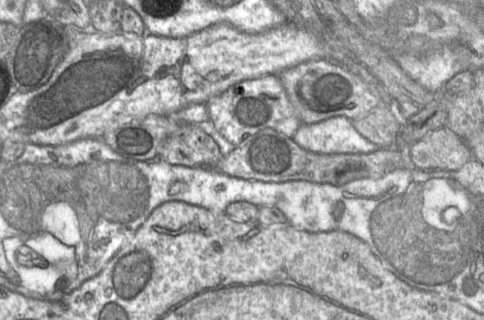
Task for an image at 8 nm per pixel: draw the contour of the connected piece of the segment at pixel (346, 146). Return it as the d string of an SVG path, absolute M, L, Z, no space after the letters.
M343 116L302 124L292 140L301 148L318 154L367 154L381 149L361 136L352 121Z

